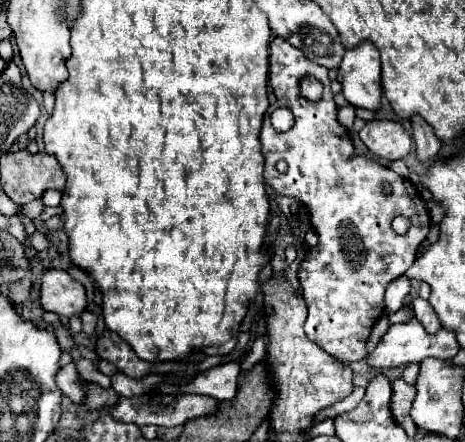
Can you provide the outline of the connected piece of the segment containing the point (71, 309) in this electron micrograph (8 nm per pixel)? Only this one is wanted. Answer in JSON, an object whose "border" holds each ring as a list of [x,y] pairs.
{"border":[[[49,270],[41,282],[41,306],[69,318],[87,308],[87,294],[83,284],[73,280],[65,270]]]}

